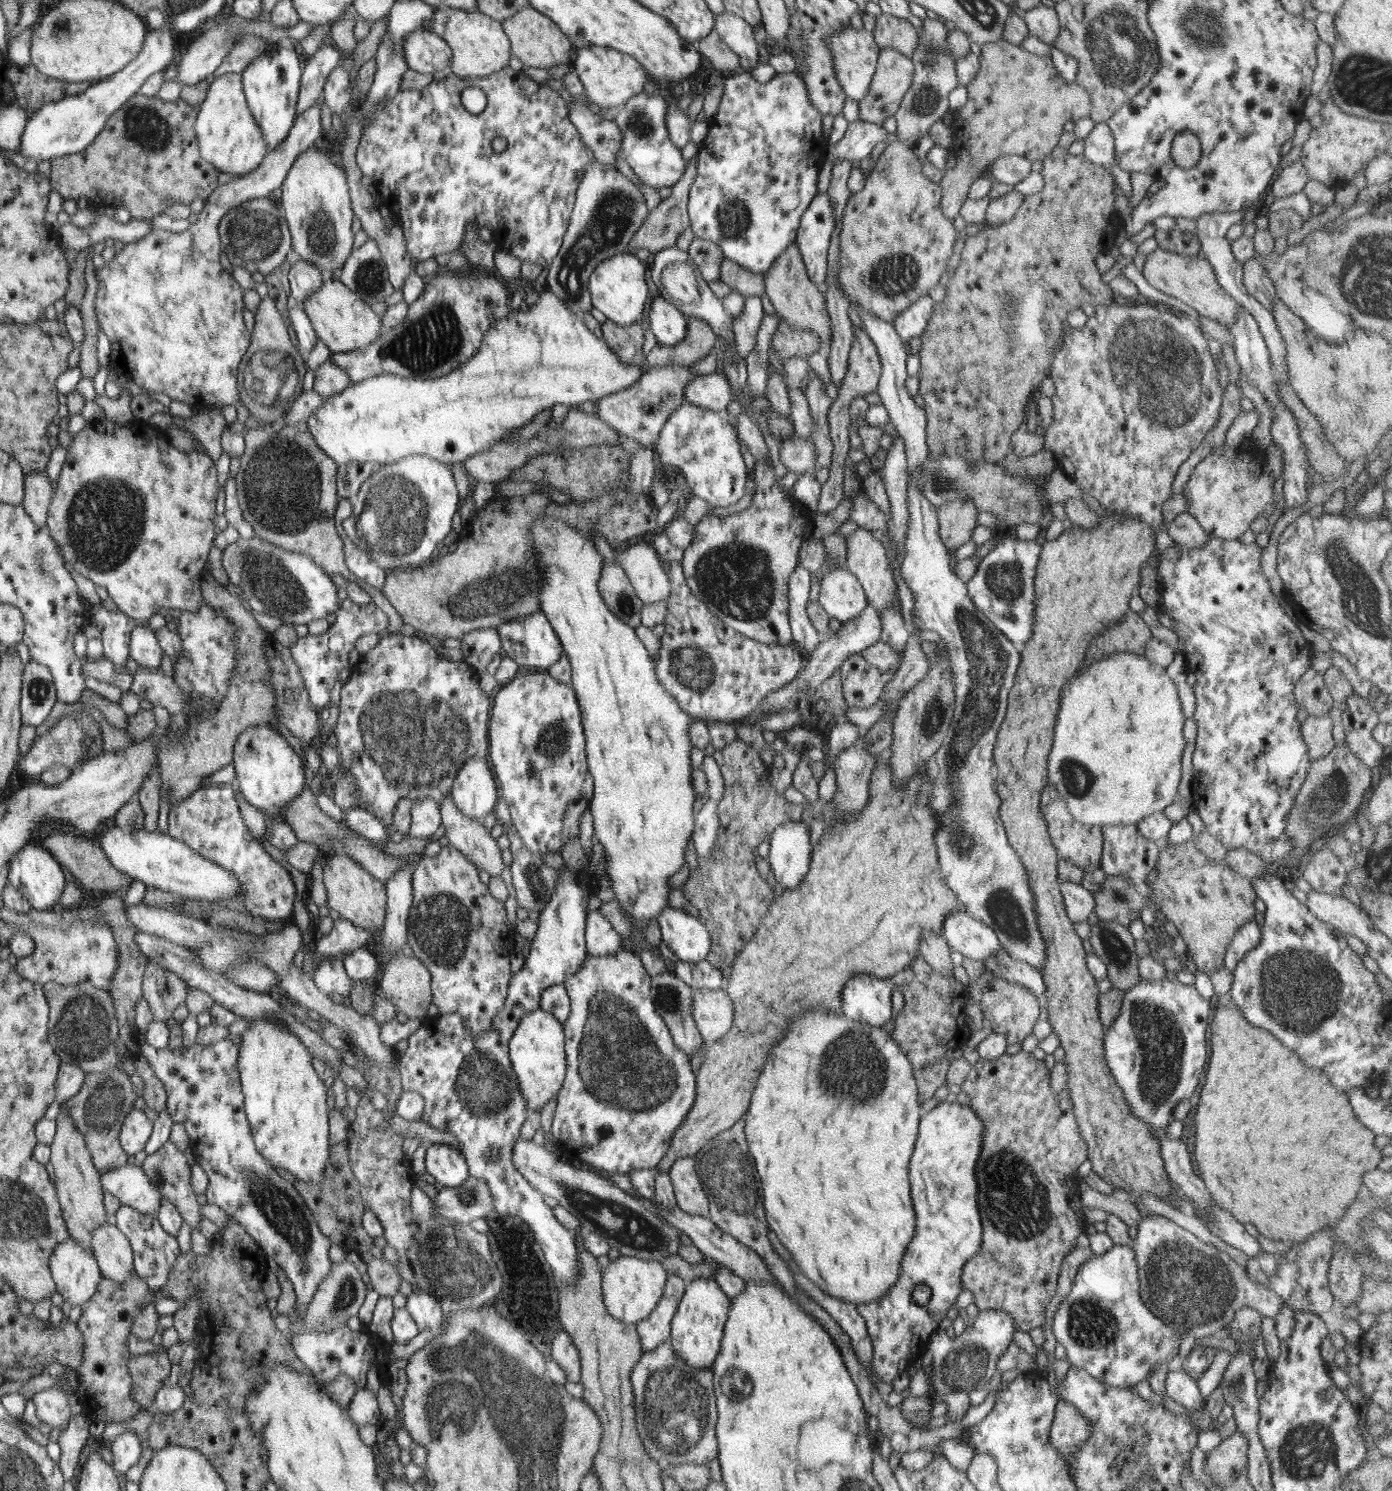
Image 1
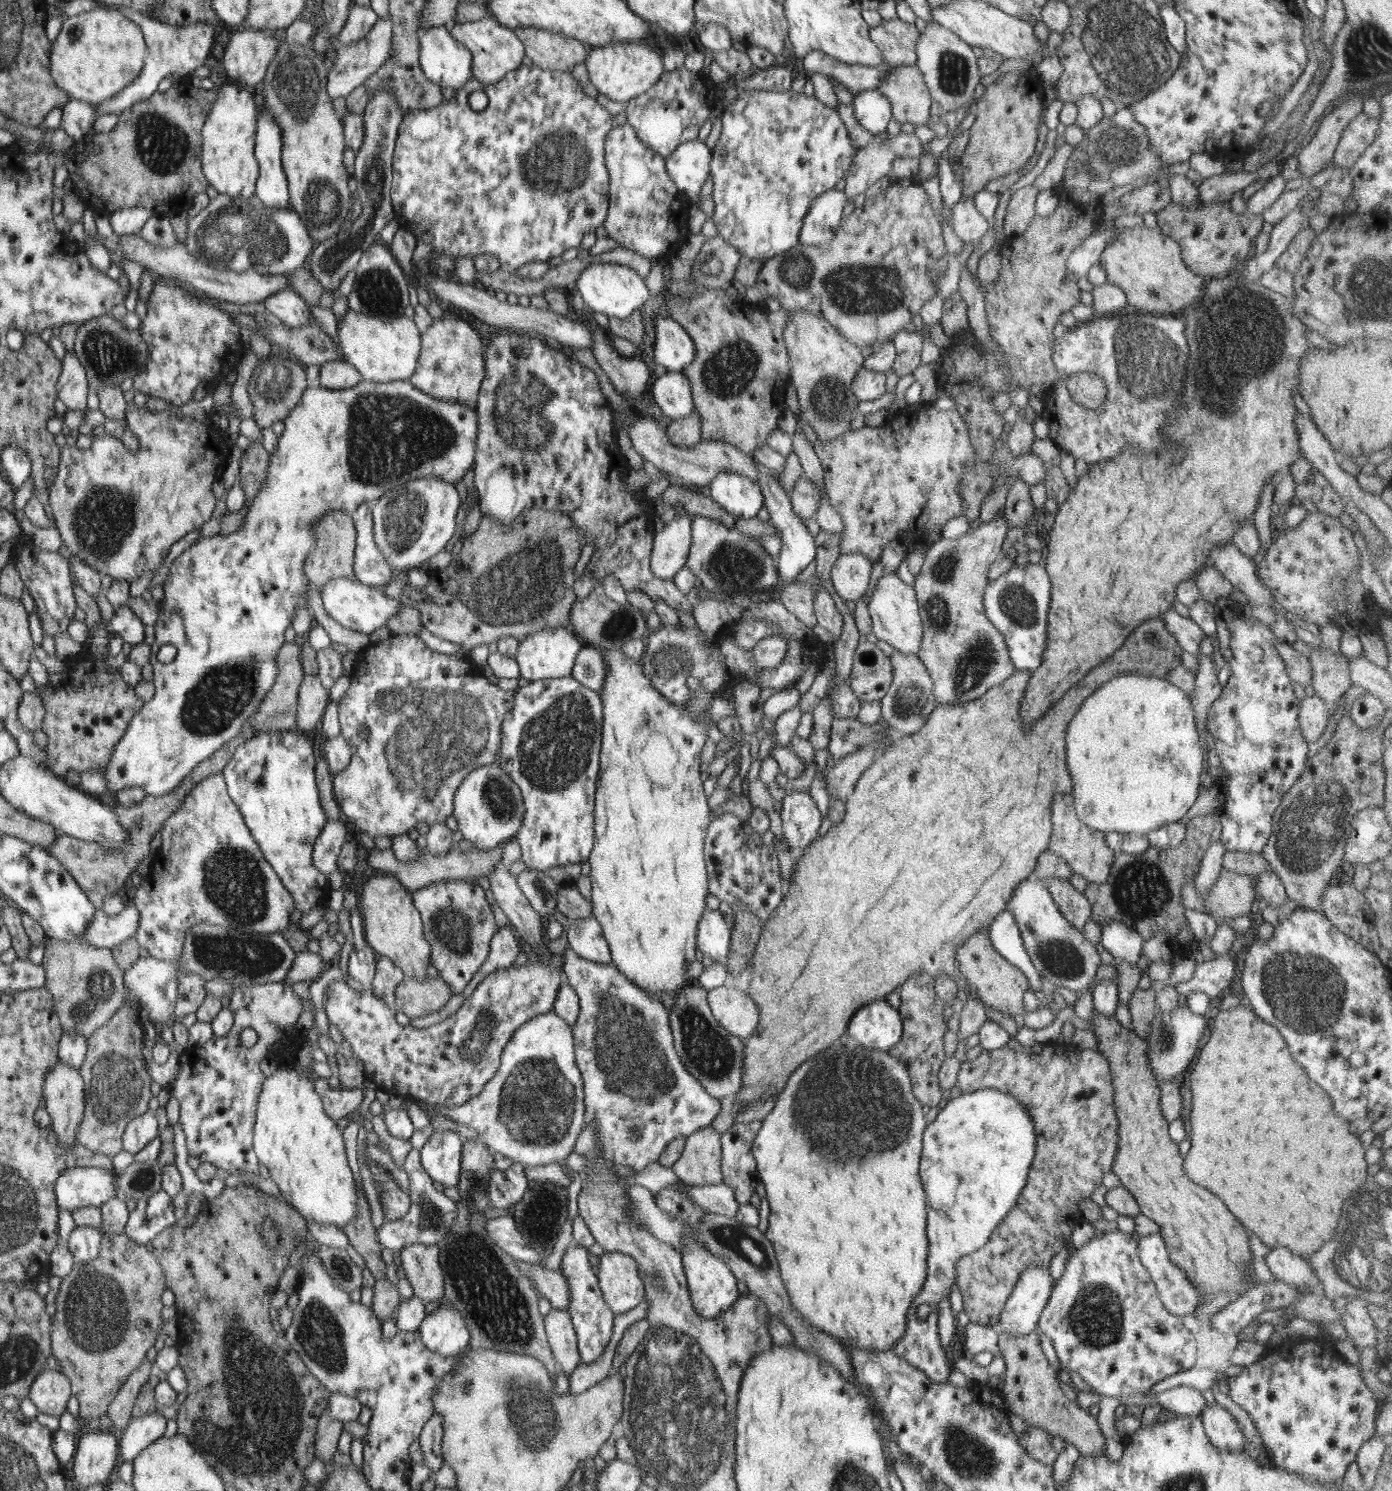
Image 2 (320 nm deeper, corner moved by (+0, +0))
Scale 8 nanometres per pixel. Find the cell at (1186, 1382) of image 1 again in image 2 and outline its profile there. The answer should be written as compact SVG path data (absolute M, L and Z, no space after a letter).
M1217 1402L1210 1405L1210 1407L1205 1405L1200 1416L1205 1433L1214 1446L1230 1452L1249 1449L1244 1432L1226 1407Z

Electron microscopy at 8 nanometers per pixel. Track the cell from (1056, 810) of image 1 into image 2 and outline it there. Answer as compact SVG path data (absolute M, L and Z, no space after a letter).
M1056 793L1051 804L1051 821L1053 833L1049 842L1049 849L1065 860L1074 873L1083 876L1087 882L1101 885L1106 882L1112 869L1116 852L1105 841L1105 833L1094 830L1077 817L1073 793Z

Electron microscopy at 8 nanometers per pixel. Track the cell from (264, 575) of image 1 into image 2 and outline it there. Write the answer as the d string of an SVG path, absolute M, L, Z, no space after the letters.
M343 577L332 578L328 584L324 584L320 591L320 600L324 610L342 624L344 628L352 631L369 635L383 627L390 619L396 617L396 613L400 611L400 599L388 598L385 596L383 588L368 587L358 580L352 581Z

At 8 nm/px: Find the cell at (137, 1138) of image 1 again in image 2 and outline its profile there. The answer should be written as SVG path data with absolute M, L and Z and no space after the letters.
M154 1113L141 1114L127 1126L127 1134L124 1134L123 1139L124 1150L135 1155L155 1141L156 1134L158 1134L158 1122Z

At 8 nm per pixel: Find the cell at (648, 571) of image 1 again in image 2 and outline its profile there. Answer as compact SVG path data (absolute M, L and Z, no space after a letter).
M681 512L655 534L650 562L656 578L673 580L686 564L692 544L692 521L692 516Z

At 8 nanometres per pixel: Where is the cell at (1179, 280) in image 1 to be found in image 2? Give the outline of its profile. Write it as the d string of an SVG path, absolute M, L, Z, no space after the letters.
M1146 225L1124 227L1102 252L1099 263L1105 270L1107 282L1124 292L1130 306L1145 313L1168 316L1170 312L1190 306L1203 294L1203 282L1208 279L1193 273L1184 264L1181 248L1172 238L1168 238L1158 227L1149 228Z

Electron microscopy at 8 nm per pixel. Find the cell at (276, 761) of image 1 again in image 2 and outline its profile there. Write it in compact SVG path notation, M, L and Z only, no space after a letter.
M291 730L256 734L236 749L234 757L222 773L231 798L243 813L247 826L252 826L252 834L256 834L255 841L260 842L260 846L264 846L267 862L282 879L283 885L295 895L296 908L307 915L310 910L322 904L330 888L328 888L329 880L326 880L323 872L316 870L312 862L313 849L326 824L327 814L321 802L318 782L314 780L312 744L306 740L306 737L306 734Z

